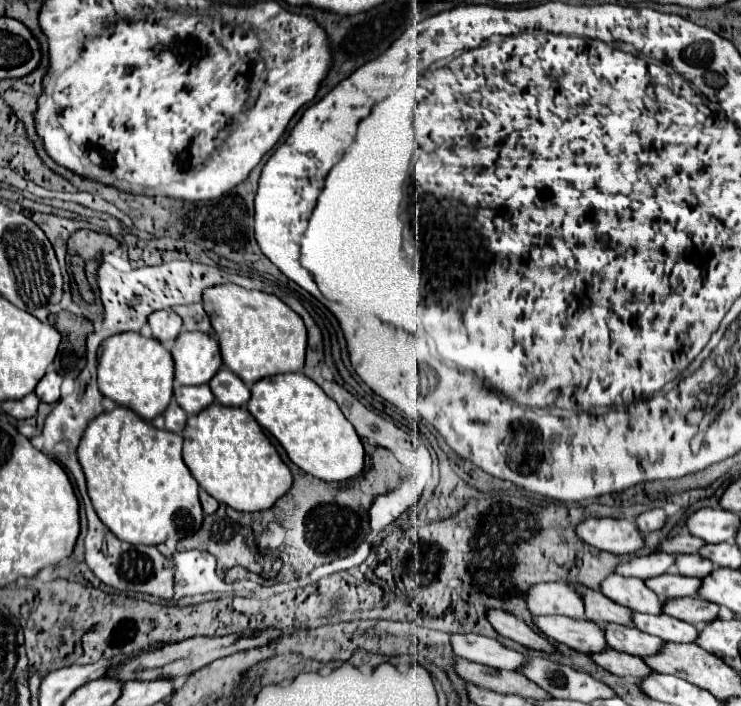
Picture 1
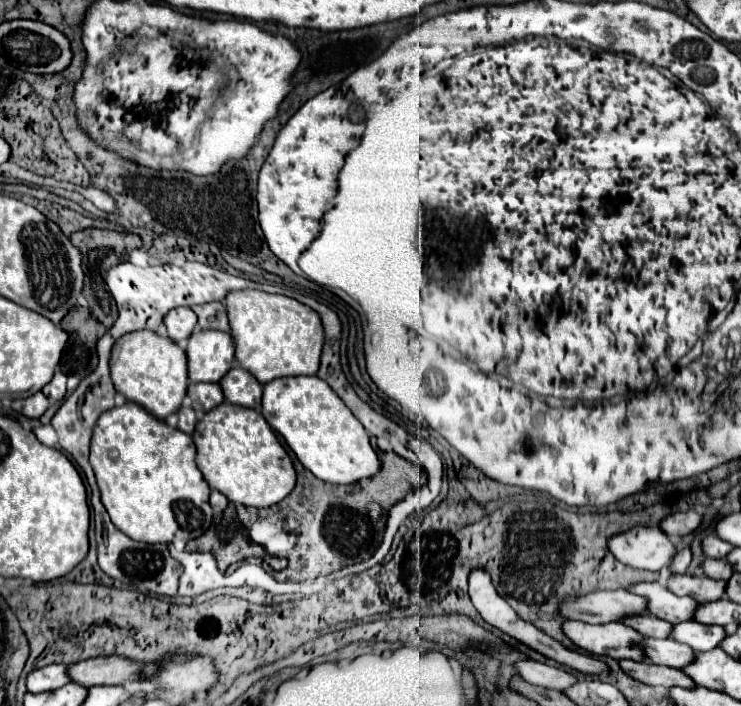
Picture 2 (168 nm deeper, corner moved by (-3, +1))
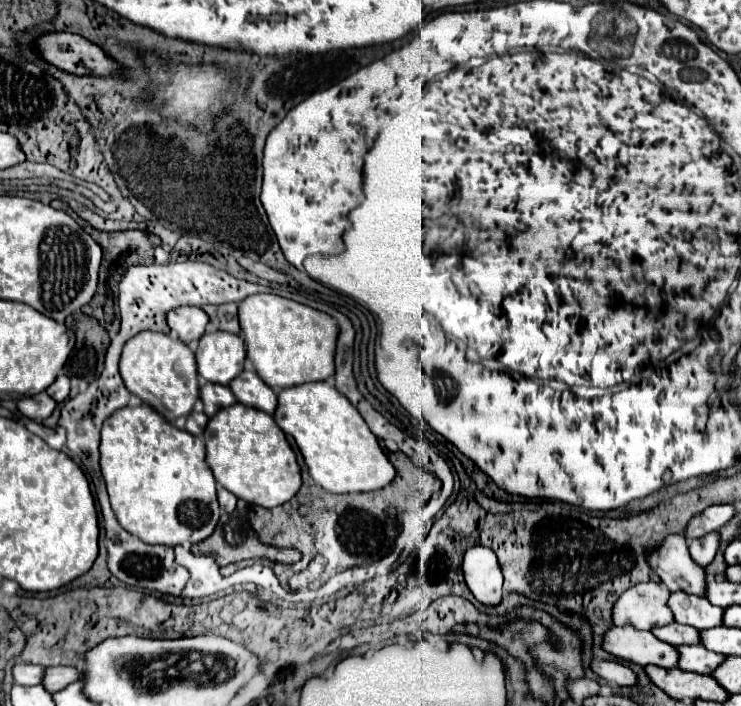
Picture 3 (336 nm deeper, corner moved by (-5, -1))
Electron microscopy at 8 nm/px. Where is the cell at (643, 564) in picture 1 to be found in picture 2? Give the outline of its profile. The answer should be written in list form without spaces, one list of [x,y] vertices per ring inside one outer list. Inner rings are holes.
[[[683,548],[681,552],[675,554],[673,562],[671,562],[671,574],[683,574],[687,568],[689,568],[689,560],[691,560],[691,550],[689,548]]]

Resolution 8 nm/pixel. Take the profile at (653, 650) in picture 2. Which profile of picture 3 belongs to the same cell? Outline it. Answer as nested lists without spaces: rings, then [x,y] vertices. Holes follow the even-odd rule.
[[[681,646],[677,648],[681,652],[679,668],[687,672],[697,672],[697,674],[711,674],[719,664],[723,664],[725,656],[707,650],[705,646]]]

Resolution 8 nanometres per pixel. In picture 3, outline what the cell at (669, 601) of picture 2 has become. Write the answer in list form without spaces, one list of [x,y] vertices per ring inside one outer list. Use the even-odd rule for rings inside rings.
[[[675,592],[669,598],[669,608],[673,608],[675,620],[679,624],[687,624],[697,630],[723,626],[725,608],[717,608],[709,604],[707,598],[699,598],[699,596],[685,594],[685,592]]]

